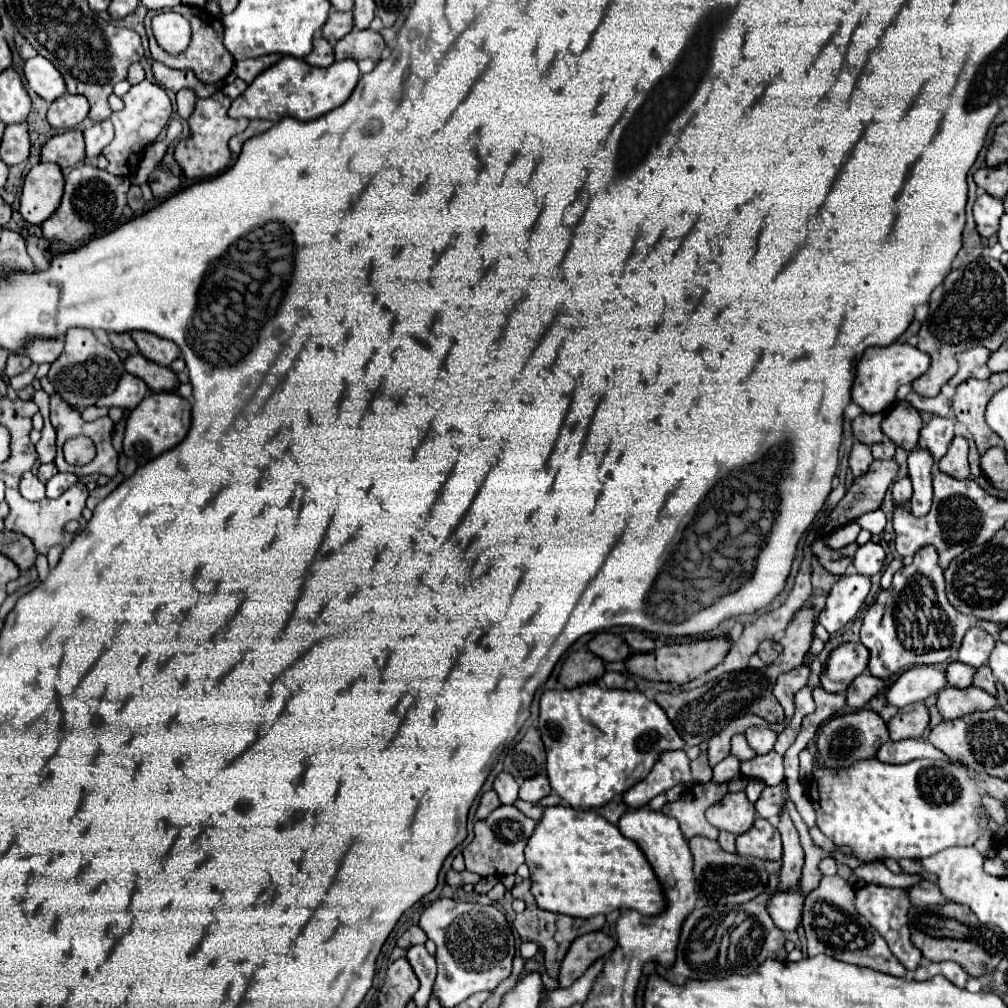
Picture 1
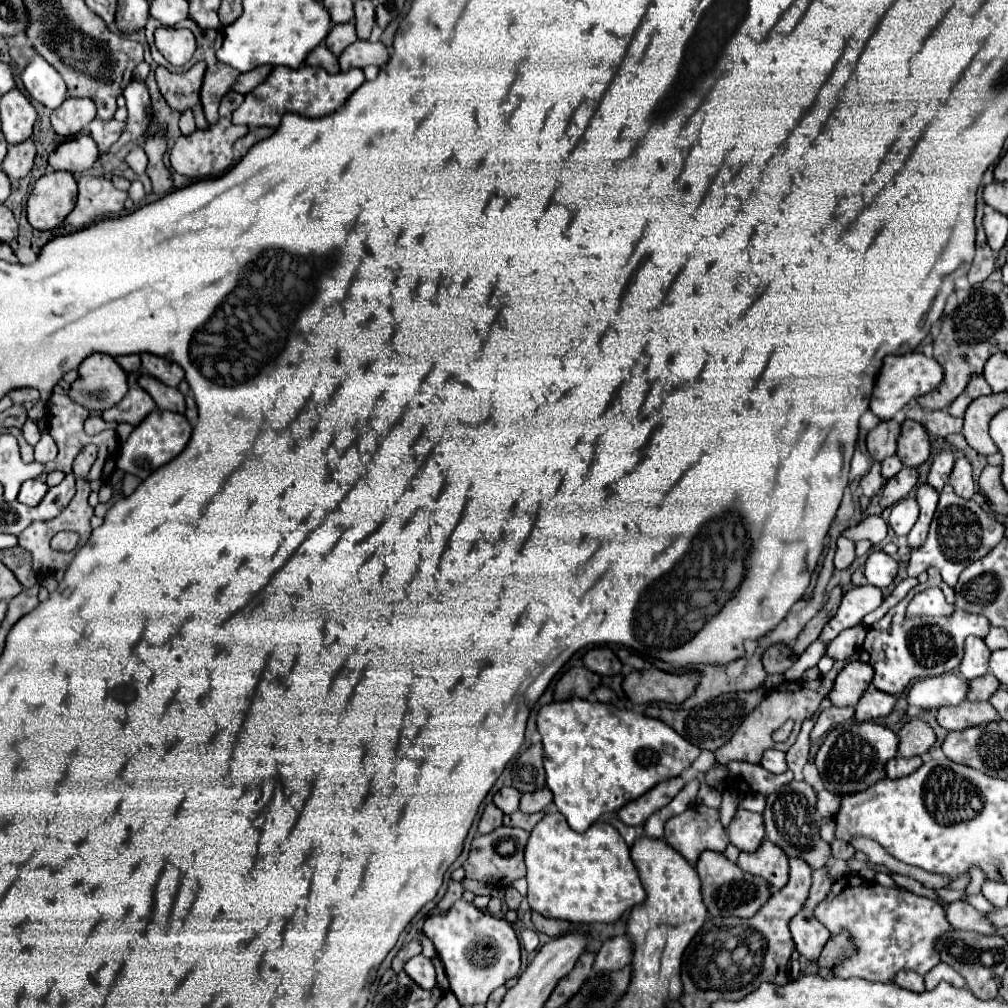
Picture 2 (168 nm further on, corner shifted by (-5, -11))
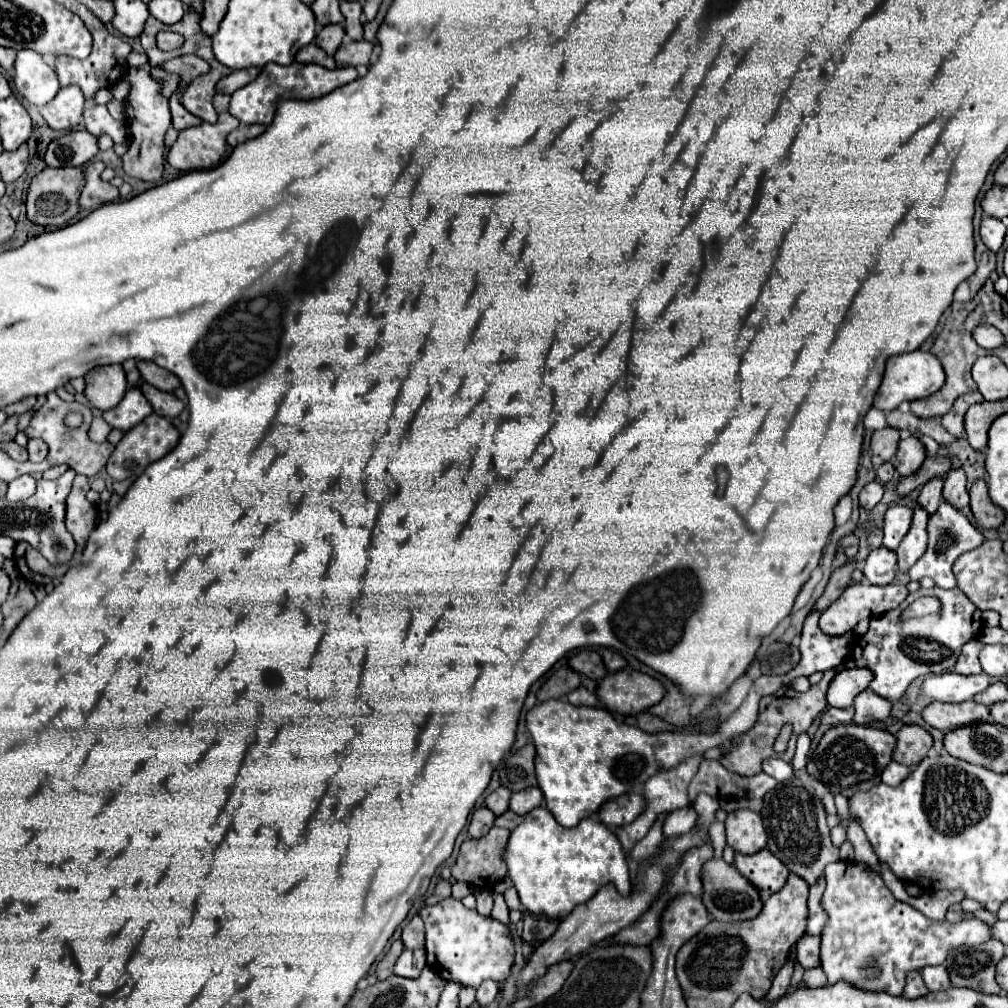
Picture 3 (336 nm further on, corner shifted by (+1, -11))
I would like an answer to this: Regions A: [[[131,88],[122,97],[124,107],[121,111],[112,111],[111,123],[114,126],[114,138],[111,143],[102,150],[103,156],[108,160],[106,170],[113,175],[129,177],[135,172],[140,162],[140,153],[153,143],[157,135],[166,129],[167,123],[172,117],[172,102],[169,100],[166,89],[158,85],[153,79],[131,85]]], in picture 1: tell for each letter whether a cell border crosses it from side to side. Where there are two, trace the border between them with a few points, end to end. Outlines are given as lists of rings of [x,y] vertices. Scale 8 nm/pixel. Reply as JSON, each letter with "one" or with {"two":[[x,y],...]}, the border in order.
{"A":"one"}

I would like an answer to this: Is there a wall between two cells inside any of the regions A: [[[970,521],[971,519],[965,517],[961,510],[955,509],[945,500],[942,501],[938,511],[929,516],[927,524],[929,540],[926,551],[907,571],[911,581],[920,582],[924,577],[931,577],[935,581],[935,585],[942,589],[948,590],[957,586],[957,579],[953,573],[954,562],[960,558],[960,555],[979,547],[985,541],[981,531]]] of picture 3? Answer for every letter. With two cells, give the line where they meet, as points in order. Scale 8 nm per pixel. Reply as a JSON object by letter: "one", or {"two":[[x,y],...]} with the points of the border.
{"A":"one"}

